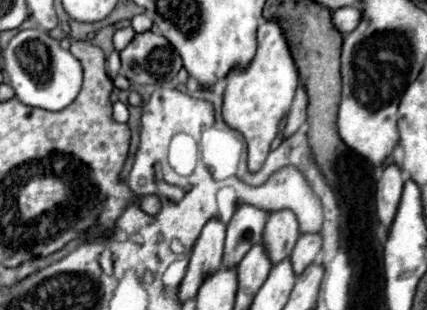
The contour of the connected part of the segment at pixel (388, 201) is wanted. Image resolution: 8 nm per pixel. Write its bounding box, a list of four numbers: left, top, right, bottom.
[376,165,404,229]

